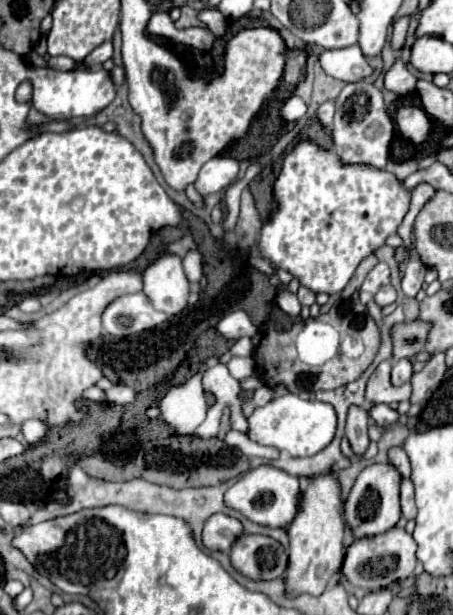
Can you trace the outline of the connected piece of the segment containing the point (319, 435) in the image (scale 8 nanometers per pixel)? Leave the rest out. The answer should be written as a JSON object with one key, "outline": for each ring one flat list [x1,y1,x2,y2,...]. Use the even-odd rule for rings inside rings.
{"outline":[[294,393,272,399,268,405,256,409,250,417,250,439,260,445,276,447,290,457,308,457,320,453,330,445,336,433,336,411,328,403,306,401]]}

